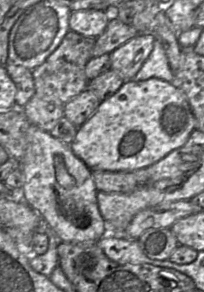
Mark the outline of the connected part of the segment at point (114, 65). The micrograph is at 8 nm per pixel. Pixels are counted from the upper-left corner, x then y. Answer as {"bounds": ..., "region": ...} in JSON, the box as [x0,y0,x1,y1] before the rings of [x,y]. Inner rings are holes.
{"bounds":[110,34,156,80],"region":[[[137,34],[110,53],[110,67],[124,80],[134,79],[152,52],[156,38],[152,34]]]}

